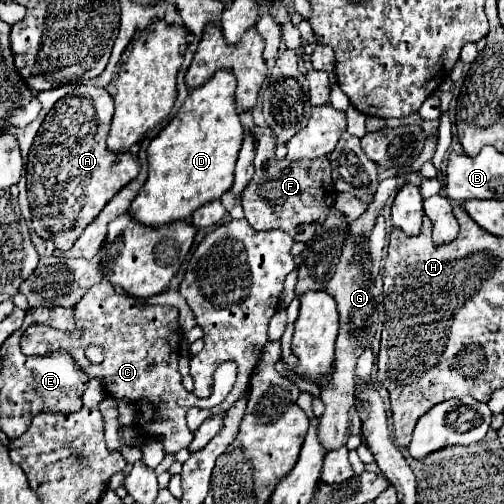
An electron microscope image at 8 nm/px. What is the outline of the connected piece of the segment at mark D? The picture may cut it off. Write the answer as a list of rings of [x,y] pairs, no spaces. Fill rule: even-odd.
[[[220,69],[216,71],[208,83],[200,85],[200,89],[192,89],[188,99],[184,101],[184,105],[180,107],[180,111],[176,113],[176,117],[158,133],[156,139],[152,139],[150,147],[148,147],[148,181],[144,183],[142,191],[138,193],[138,197],[132,201],[128,213],[148,225],[148,227],[162,227],[166,223],[174,223],[174,221],[182,221],[182,219],[190,219],[192,213],[214,201],[220,199],[222,193],[226,193],[232,187],[234,181],[234,165],[236,165],[236,157],[242,145],[242,123],[238,119],[236,113],[236,101],[234,101],[234,91],[236,91],[236,77],[232,77],[232,73],[228,73],[228,69]]]

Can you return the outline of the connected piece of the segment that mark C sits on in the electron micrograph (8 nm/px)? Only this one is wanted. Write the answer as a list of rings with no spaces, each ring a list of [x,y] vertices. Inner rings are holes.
[[[102,279],[74,307],[74,319],[76,327],[72,333],[48,325],[30,325],[22,335],[22,351],[26,355],[68,351],[88,377],[102,381],[110,397],[140,407],[134,423],[138,431],[146,437],[160,439],[166,453],[178,453],[188,447],[194,433],[186,427],[186,411],[194,407],[196,395],[182,387],[182,375],[178,371],[178,309],[166,305],[138,307],[128,295],[114,293],[114,287]],[[92,343],[104,347],[106,357],[100,365],[88,363],[85,356],[86,347]]]

